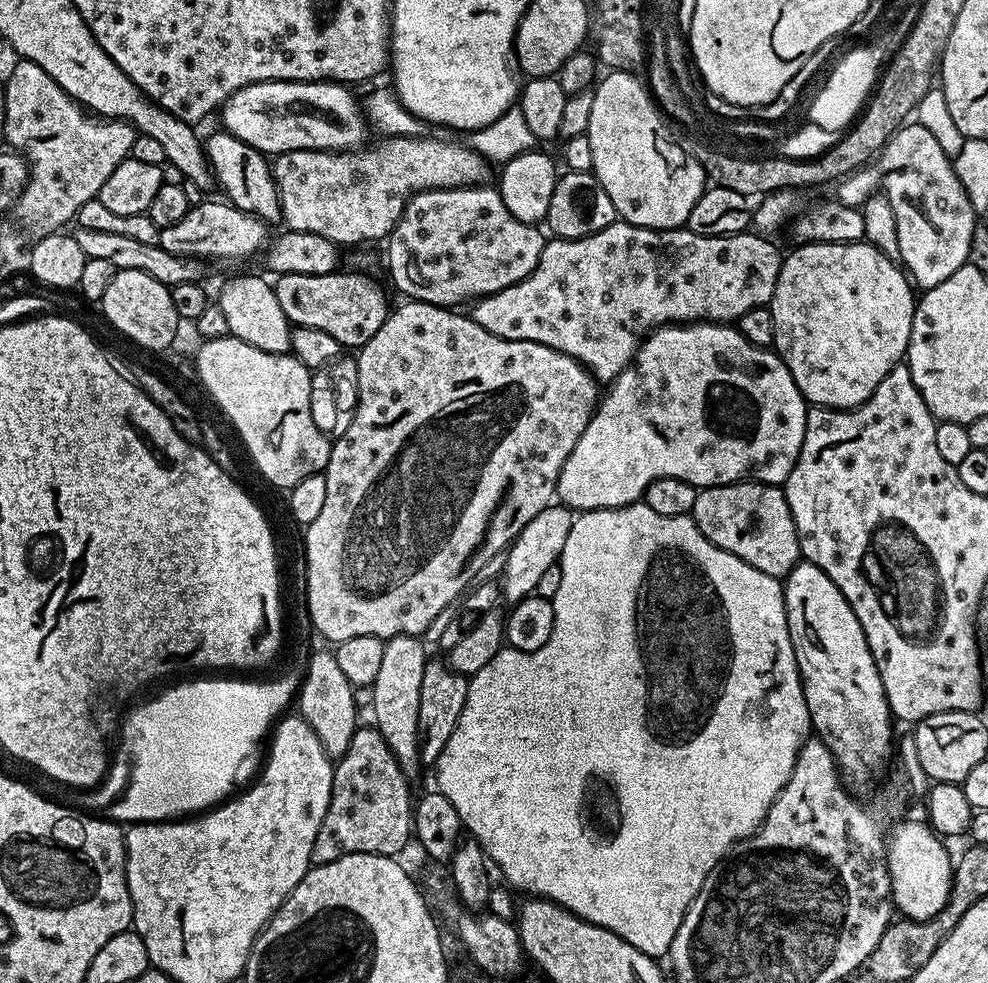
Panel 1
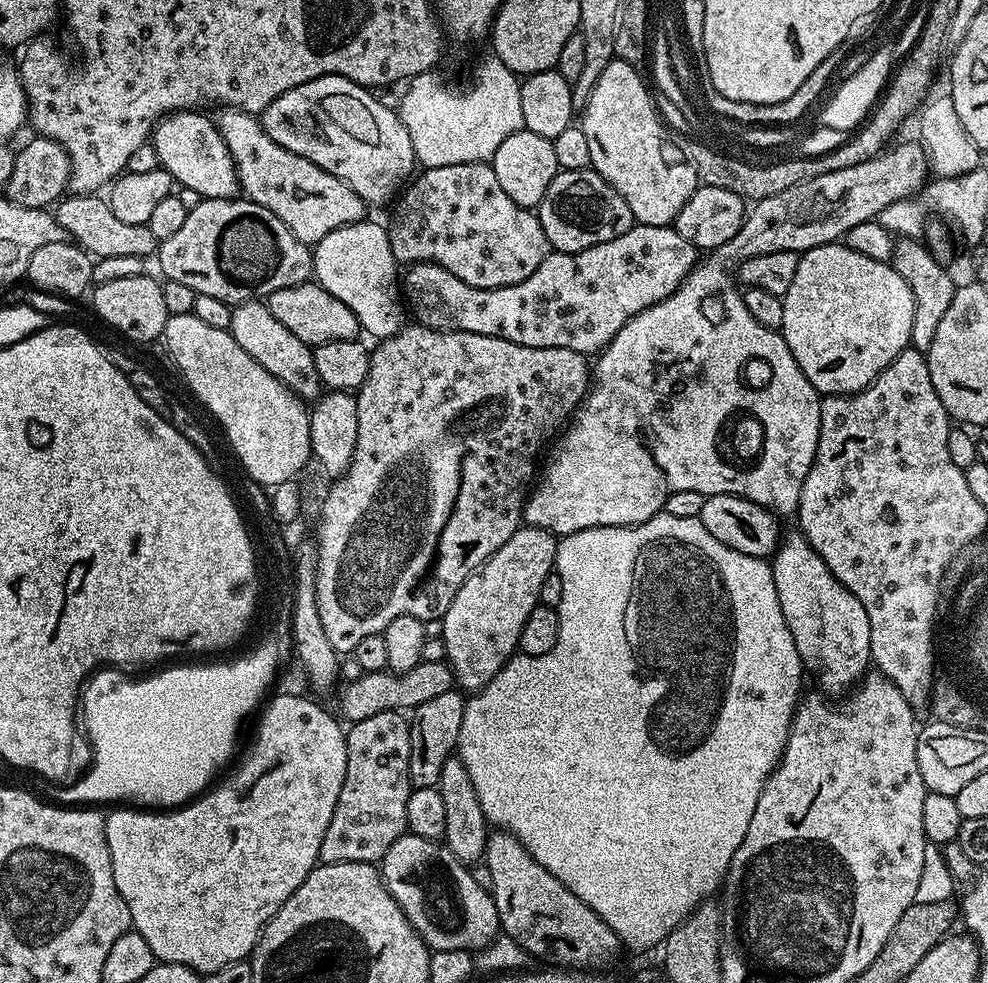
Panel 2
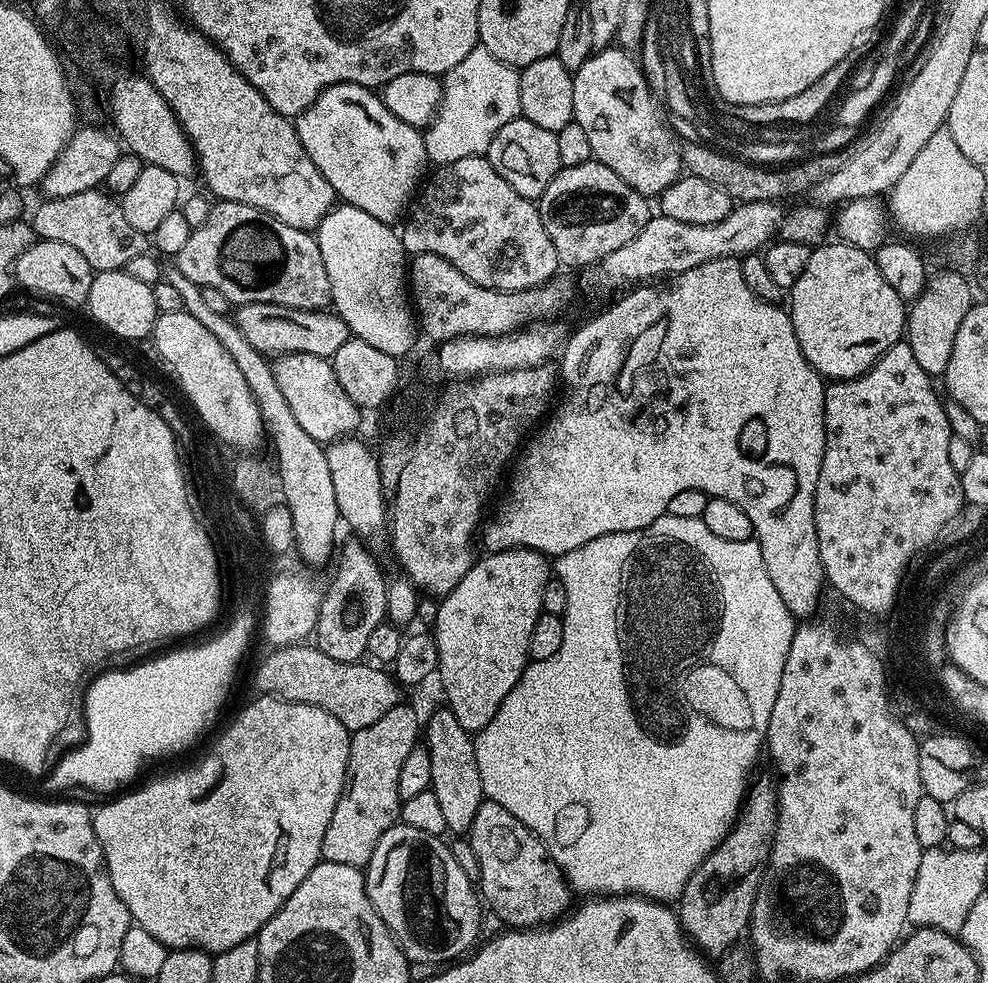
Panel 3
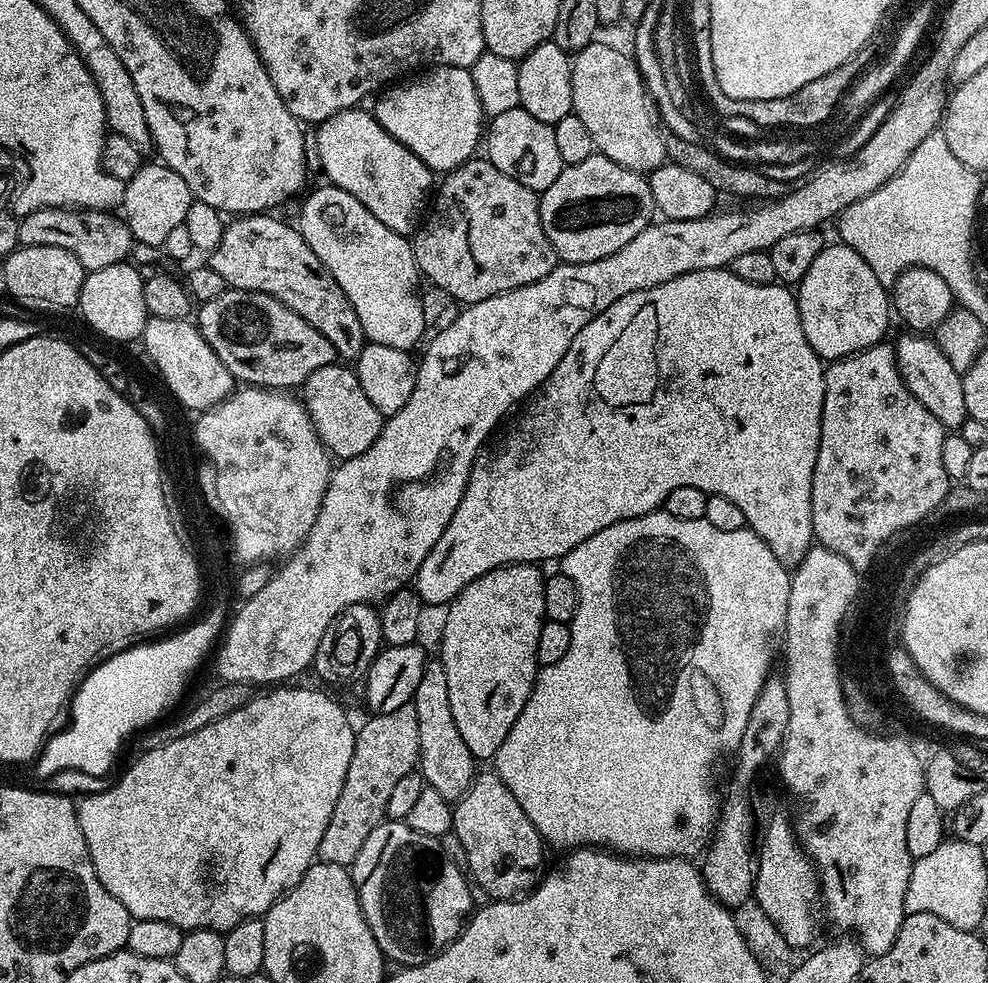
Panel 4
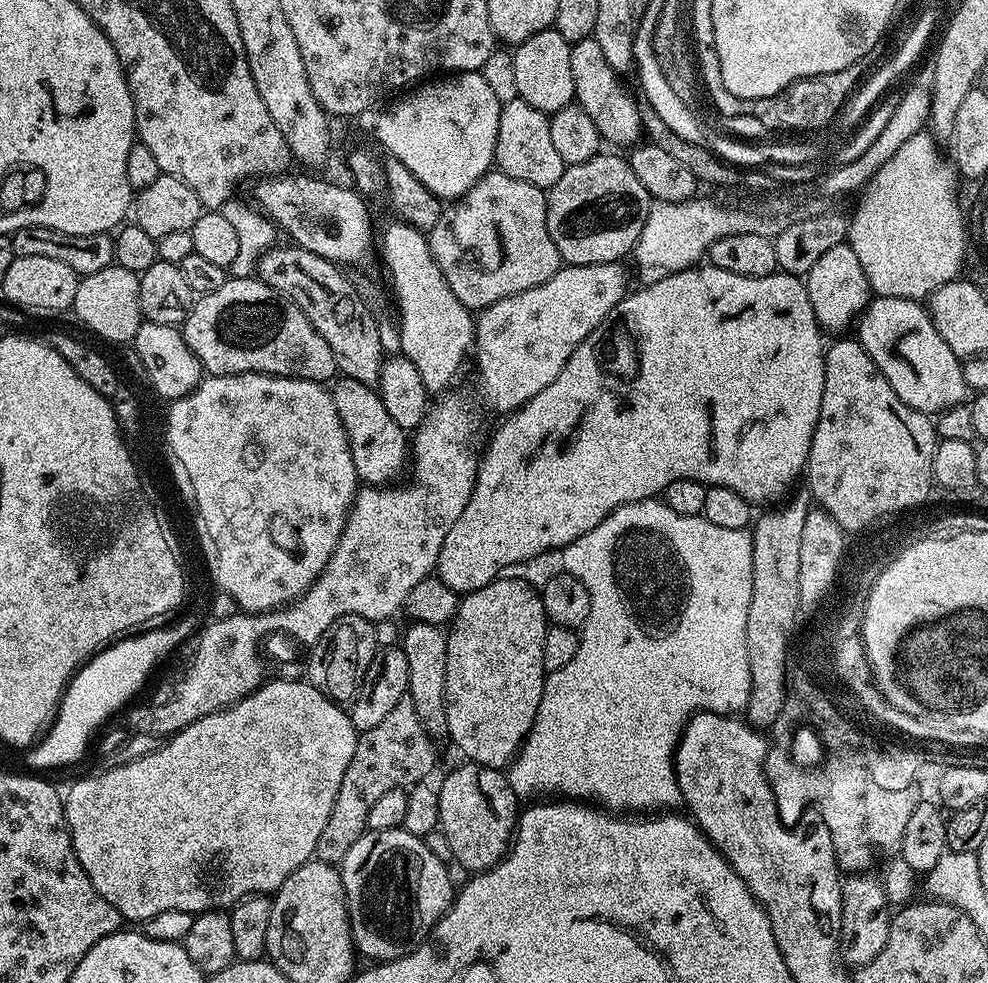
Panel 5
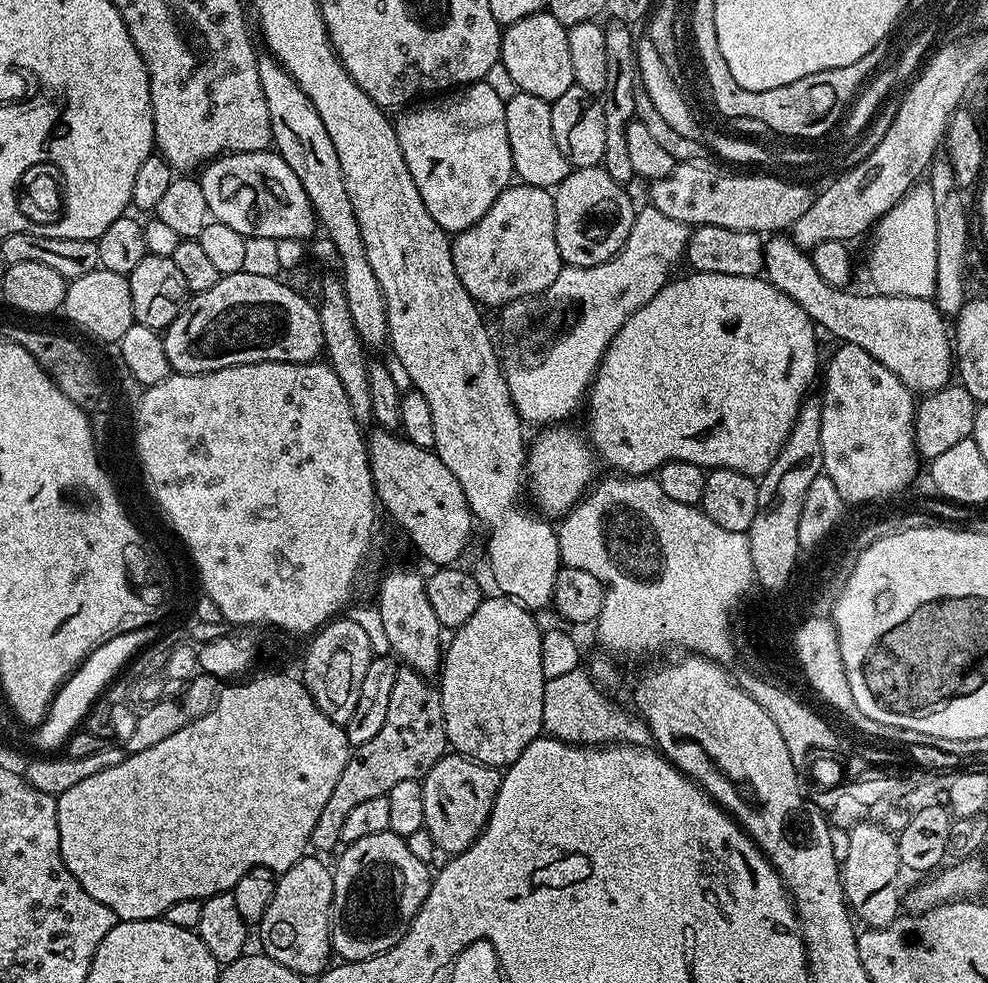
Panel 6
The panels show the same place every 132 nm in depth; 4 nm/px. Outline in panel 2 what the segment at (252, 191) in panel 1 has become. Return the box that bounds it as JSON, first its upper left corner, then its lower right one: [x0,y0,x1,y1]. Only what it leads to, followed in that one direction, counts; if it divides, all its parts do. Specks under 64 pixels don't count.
[150,110,240,200]

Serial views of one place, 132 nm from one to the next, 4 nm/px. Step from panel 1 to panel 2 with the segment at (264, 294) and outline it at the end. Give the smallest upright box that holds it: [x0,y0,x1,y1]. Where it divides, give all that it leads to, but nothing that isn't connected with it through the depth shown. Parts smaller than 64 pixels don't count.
[230,300,322,402]

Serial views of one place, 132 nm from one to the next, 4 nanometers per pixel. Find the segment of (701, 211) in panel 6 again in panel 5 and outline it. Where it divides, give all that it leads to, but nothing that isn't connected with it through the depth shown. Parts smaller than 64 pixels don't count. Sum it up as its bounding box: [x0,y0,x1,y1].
[819,88,932,198]

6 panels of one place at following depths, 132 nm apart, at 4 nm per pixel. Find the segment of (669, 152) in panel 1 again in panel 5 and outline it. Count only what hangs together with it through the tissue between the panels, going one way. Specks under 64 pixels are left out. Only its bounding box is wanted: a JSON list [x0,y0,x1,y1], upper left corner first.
[570,38,642,145]

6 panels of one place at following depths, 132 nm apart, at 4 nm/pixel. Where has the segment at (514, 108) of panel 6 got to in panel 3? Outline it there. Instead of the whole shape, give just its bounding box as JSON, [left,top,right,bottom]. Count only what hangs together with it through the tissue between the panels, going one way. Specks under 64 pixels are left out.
[486,118,561,202]

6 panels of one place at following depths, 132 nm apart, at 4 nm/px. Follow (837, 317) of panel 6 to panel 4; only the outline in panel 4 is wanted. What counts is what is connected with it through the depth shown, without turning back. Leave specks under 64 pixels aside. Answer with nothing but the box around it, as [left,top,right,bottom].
[895,334,969,430]

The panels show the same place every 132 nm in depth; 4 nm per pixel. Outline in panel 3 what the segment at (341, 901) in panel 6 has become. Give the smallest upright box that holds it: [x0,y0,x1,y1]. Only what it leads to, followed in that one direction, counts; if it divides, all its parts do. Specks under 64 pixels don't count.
[363,822,481,965]

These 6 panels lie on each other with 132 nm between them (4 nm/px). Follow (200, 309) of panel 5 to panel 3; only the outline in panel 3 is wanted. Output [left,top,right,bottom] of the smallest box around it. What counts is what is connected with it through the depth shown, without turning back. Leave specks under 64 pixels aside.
[234,304,350,358]

